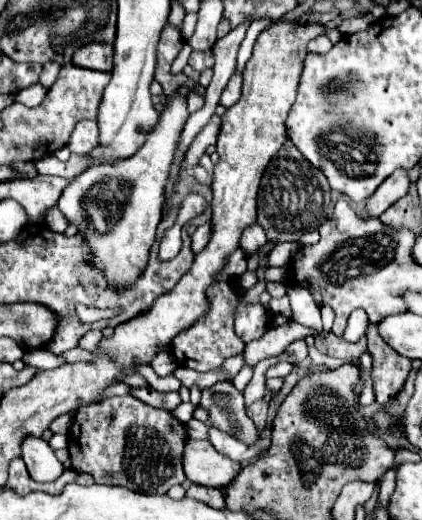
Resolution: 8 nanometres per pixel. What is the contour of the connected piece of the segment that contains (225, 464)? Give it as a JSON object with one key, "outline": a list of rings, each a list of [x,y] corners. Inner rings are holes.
{"outline":[[[186,440],[184,474],[192,484],[224,488],[242,466],[218,454],[208,440]]]}

